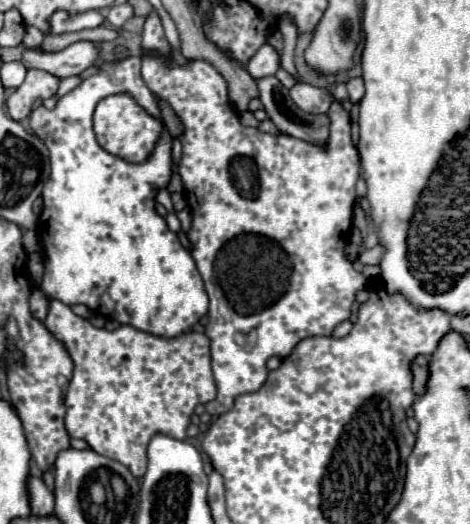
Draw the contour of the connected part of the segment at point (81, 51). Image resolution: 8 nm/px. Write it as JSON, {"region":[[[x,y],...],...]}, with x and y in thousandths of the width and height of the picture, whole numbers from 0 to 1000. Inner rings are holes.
{"region":[[[164,78],[155,86],[147,86],[134,97],[121,101],[79,101],[79,97],[53,97],[45,120],[53,128],[74,128],[74,132],[91,132],[109,143],[117,143],[126,155],[151,147],[151,143],[168,143],[172,135],[181,135],[185,128],[194,128],[206,113],[206,94],[202,82],[194,78]]]}

